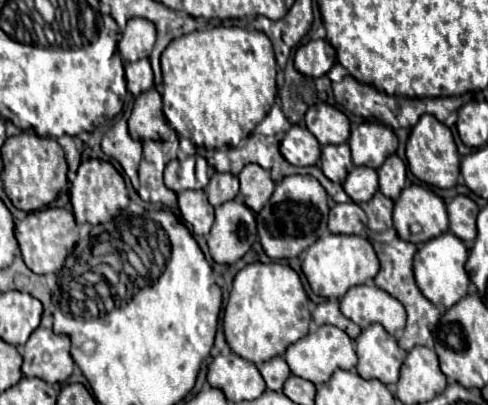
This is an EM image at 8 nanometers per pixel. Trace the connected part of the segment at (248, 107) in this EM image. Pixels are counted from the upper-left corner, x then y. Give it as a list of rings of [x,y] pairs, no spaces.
[[[225,28],[191,32],[173,40],[160,59],[163,70],[163,114],[179,136],[189,138],[197,147],[215,150],[221,146],[239,146],[271,110],[277,95],[277,62],[271,40],[257,30]]]

